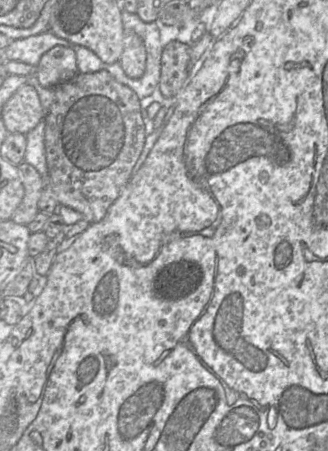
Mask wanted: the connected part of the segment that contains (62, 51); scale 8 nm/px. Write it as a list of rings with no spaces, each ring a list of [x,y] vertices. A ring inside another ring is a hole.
[[[54,46],[44,53],[35,67],[41,86],[55,88],[78,73],[75,52],[64,46]]]

